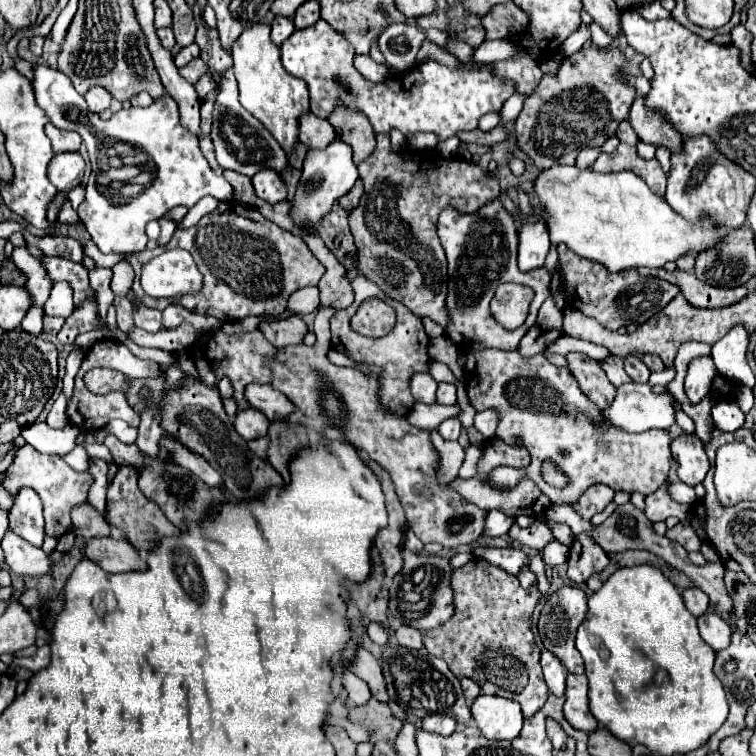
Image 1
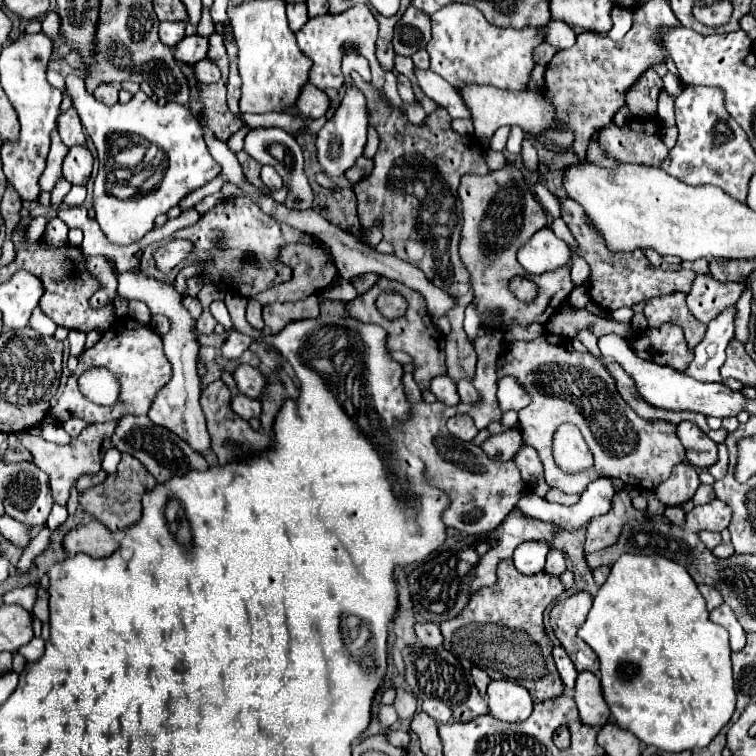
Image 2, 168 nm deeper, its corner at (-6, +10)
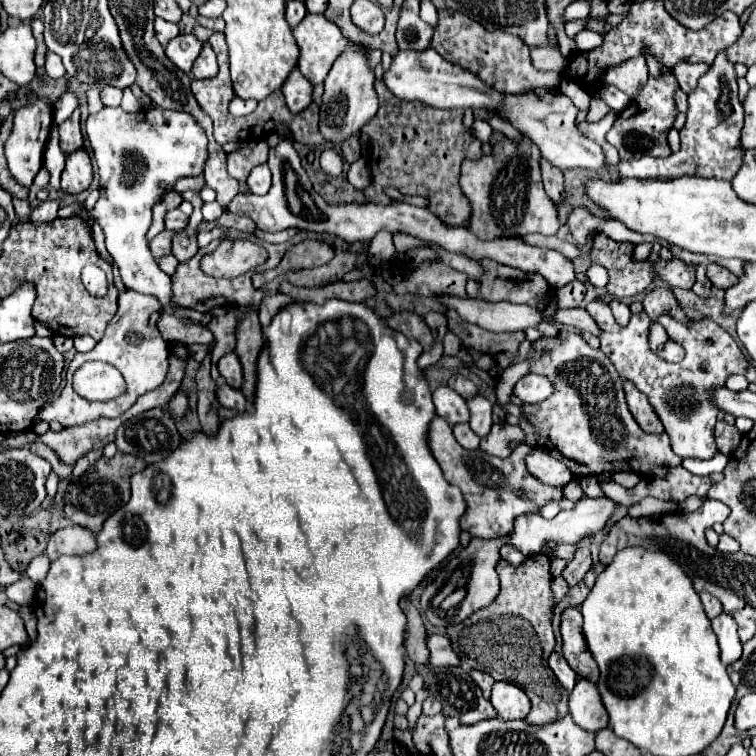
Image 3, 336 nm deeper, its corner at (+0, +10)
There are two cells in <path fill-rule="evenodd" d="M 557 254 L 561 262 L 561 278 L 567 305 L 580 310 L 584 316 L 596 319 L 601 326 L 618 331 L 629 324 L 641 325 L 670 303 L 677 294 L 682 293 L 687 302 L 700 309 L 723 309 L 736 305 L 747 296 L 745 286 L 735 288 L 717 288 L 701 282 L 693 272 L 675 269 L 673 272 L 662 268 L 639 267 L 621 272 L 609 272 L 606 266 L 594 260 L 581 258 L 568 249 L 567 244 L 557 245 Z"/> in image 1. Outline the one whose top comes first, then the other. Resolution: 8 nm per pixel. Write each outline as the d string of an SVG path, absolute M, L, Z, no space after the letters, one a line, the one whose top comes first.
M558 244L557 254L561 262L561 278L567 305L580 310L584 316L596 319L608 330L618 331L620 327L629 324L643 324L681 293L675 284L653 276L641 276L637 269L609 272L602 263L581 258L579 254L569 250L567 244Z
M639 267L637 272L641 276L653 276L675 284L680 288L687 302L700 309L723 309L736 305L746 298L748 293L746 285L735 288L717 288L701 282L696 278L694 271L685 272L675 269L673 272L668 272L662 268Z

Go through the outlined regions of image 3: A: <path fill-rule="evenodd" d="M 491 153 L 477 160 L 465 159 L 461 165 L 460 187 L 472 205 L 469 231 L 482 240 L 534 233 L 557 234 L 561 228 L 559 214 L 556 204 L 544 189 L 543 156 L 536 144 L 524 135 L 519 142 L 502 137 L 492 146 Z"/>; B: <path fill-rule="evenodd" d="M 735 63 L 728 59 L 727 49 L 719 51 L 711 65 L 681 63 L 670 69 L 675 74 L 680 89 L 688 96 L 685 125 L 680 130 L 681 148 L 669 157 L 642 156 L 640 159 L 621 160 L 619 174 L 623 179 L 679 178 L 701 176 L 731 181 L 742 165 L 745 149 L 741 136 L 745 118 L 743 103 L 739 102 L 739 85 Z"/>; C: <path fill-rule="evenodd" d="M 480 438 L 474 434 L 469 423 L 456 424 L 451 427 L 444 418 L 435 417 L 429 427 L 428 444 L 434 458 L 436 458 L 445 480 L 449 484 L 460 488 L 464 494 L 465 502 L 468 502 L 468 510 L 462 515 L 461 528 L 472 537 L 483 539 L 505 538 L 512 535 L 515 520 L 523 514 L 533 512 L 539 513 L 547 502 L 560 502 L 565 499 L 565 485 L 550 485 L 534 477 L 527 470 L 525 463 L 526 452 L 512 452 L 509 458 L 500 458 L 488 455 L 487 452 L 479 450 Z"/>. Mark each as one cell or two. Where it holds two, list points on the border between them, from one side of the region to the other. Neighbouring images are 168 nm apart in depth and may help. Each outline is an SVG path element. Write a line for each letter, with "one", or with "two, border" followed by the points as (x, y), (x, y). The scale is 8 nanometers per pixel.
A: one
B: two, border (710, 65), (699, 78), (696, 86), (688, 93)
C: two, border (453, 427), (452, 433), (458, 442), (468, 449), (478, 450)

